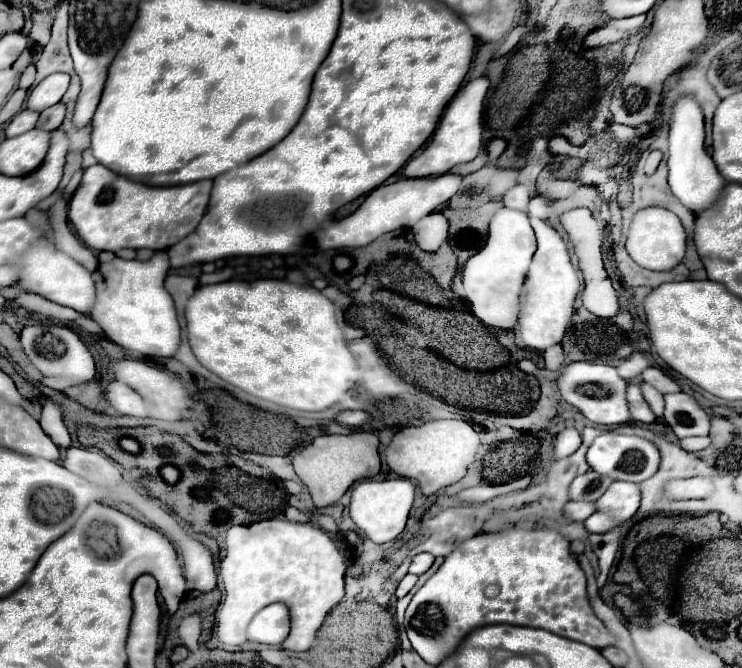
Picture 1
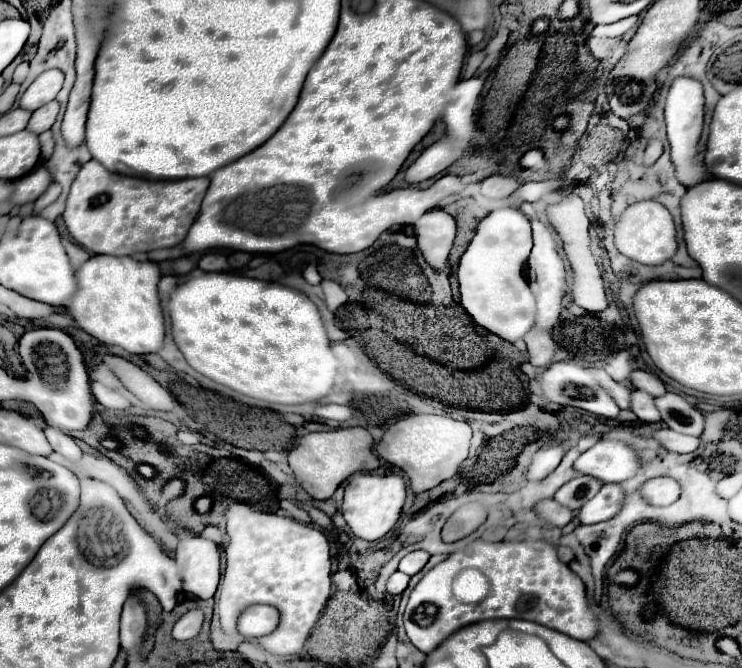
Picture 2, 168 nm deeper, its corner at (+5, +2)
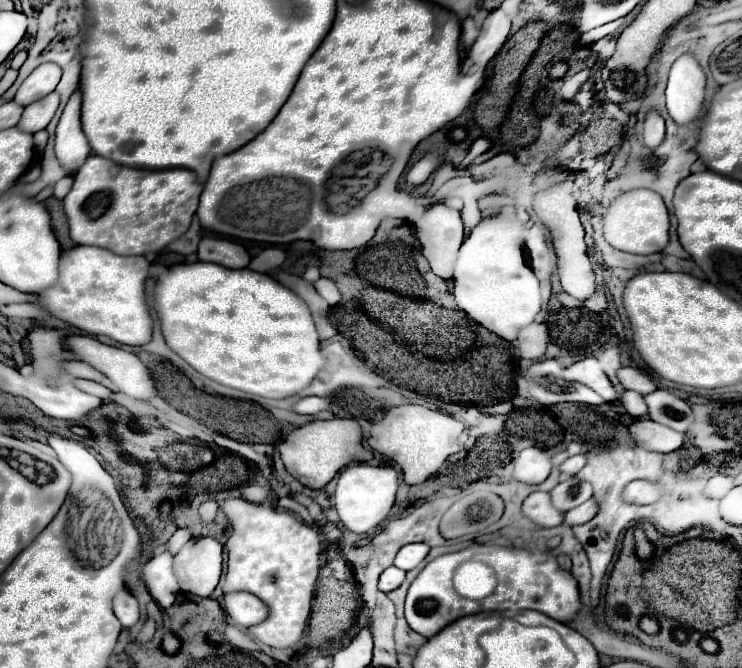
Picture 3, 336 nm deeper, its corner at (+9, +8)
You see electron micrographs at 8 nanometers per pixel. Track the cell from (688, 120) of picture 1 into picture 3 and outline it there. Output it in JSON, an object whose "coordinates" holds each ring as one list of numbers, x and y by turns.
{"coordinates":[[680,55,672,69,666,87,666,107,678,125,694,121,704,103,706,75,694,55]]}

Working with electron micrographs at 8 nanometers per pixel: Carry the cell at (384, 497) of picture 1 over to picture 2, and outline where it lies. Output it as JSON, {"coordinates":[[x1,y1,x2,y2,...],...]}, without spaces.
{"coordinates":[[354,473,348,477,344,503,342,503,342,515,356,537,366,539,366,541,378,541,396,525,404,499,406,499,406,483,400,475]]}

